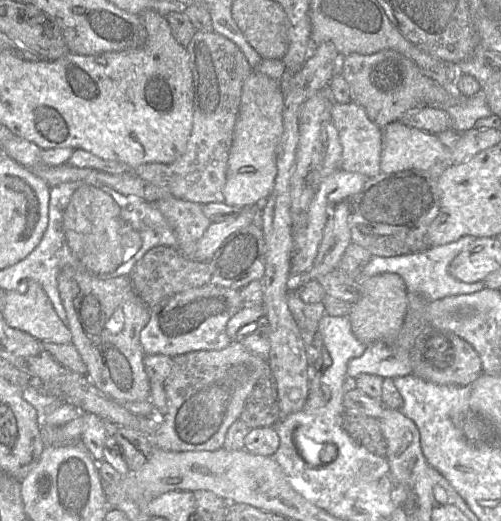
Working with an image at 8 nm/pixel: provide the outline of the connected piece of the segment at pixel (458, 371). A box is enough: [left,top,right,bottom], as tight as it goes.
[410,325,482,385]

